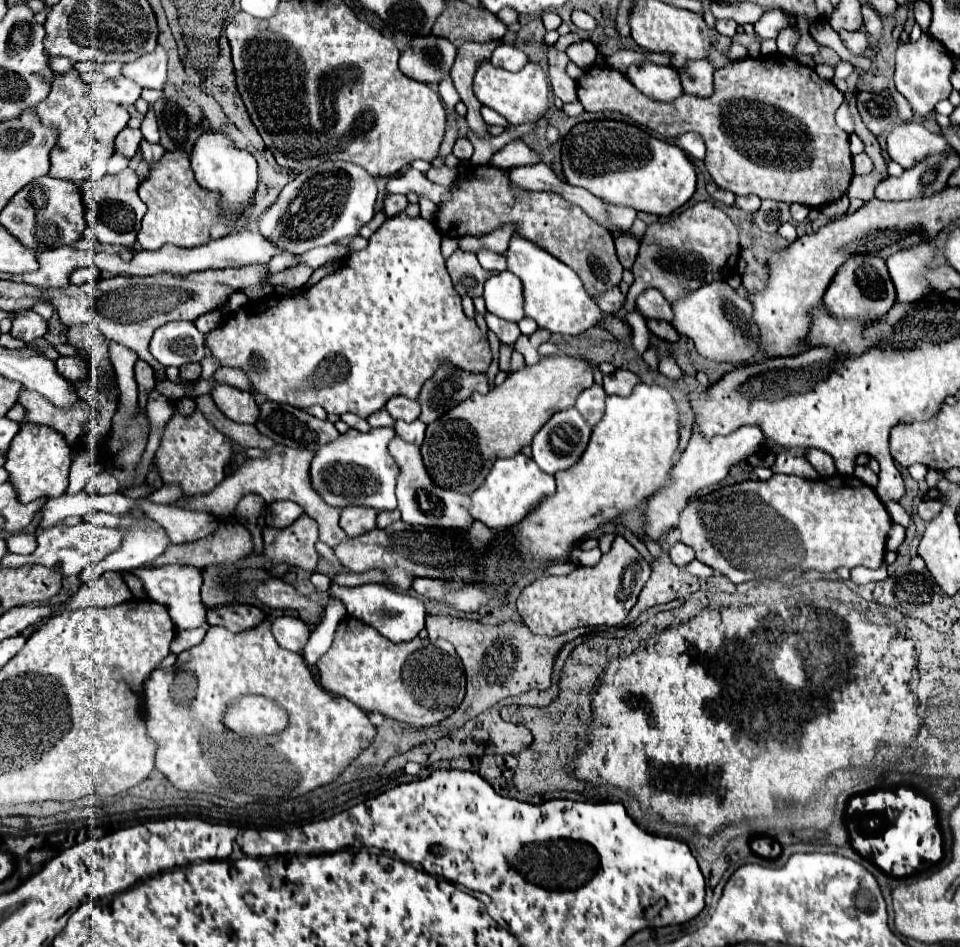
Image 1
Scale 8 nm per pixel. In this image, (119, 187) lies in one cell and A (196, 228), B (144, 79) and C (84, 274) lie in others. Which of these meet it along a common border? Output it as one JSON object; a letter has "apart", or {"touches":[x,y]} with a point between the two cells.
{"A":{"touches":[143,215]},"B":"apart","C":"apart"}

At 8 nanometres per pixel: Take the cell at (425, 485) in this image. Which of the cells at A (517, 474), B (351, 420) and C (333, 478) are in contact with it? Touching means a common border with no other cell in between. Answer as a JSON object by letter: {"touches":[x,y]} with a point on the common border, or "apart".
{"A":{"touches":[468,509]},"B":"apart","C":{"touches":[398,469]}}

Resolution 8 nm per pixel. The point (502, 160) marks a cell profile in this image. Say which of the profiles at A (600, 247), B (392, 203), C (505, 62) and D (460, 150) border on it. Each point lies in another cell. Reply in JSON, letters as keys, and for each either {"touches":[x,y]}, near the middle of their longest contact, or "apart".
{"A":{"touches":[499,166]},"B":"apart","C":"apart","D":"apart"}

